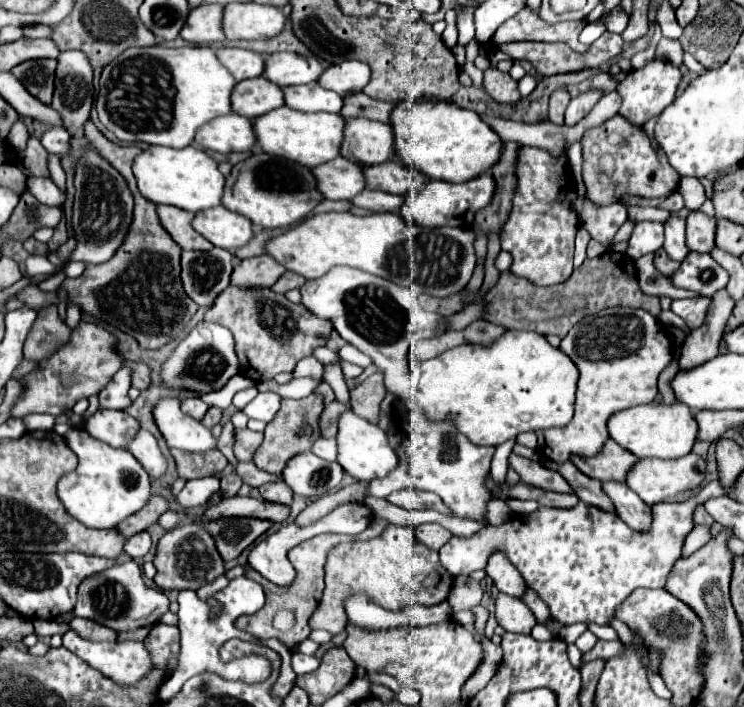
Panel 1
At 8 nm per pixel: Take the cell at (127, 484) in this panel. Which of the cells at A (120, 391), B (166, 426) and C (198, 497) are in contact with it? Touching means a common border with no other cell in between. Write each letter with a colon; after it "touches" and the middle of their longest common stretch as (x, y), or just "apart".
A: apart
B: apart
C: apart

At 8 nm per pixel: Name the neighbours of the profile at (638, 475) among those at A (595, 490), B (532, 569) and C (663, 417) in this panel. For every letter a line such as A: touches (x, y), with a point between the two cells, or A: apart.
A: apart
B: touches (664, 500)
C: touches (663, 458)

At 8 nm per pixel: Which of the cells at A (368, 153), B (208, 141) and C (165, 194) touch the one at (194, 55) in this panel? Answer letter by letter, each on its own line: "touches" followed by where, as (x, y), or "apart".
A: apart
B: touches (207, 122)
C: touches (178, 148)

